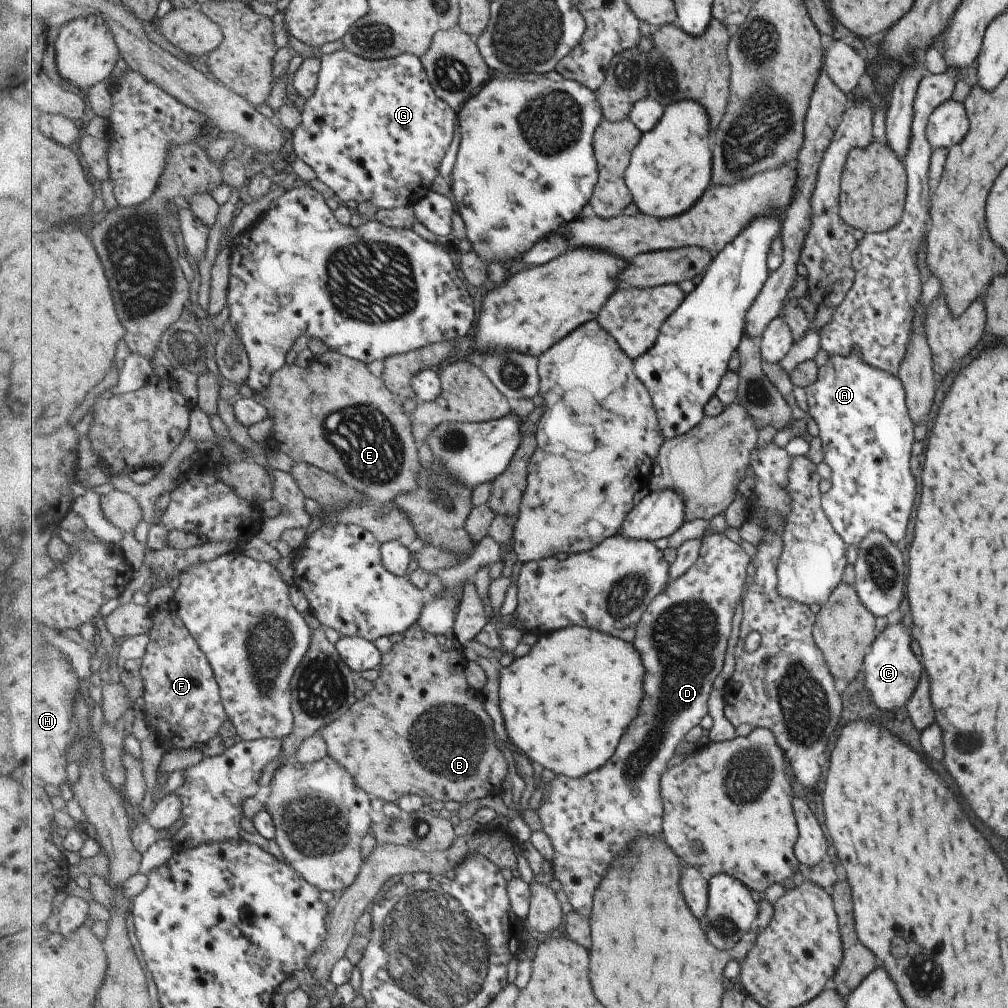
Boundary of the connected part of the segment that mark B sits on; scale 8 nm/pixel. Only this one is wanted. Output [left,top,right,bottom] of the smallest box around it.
[321,624,507,807]

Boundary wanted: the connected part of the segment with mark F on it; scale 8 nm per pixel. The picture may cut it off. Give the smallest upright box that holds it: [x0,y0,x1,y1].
[141,606,228,750]

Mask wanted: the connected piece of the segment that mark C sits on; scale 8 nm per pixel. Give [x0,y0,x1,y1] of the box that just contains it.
[861,620,921,710]

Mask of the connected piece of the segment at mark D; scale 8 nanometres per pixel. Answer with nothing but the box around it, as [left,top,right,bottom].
[537,533,753,916]

